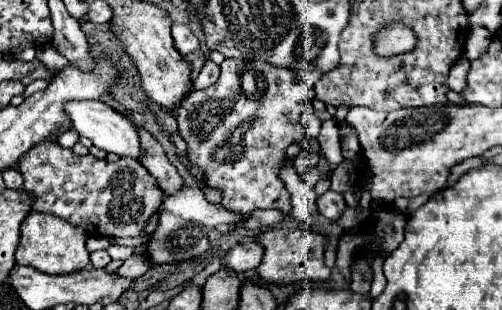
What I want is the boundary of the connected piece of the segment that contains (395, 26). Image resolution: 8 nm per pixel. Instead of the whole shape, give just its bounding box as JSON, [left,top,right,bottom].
[375,22,417,58]

